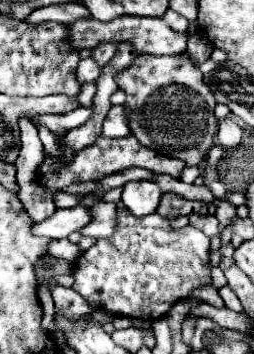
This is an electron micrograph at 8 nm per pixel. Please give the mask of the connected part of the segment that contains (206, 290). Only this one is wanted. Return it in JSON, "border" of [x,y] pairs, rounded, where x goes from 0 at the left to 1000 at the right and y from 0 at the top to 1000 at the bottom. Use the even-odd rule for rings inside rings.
{"border":[[[835,802],[764,819],[752,842],[780,842],[803,856],[819,856],[850,870],[886,867],[882,853]]]}

